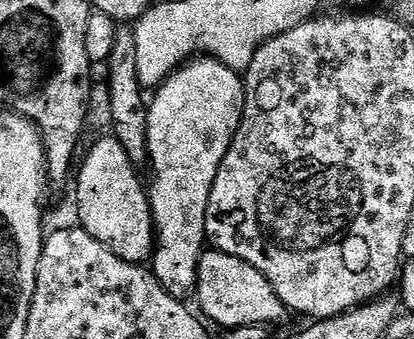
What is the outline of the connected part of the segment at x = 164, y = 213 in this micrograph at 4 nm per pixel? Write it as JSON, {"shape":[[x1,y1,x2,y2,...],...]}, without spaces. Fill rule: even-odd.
{"shape":[[194,58,181,65,161,83,148,101,147,142,148,167,153,167,153,181,148,181,149,205,153,211,155,247,151,261,153,277,167,294,188,301,197,290,197,271,202,252,207,248,205,215,211,198,211,186,219,174,219,166,241,125,245,105,245,81,242,73,212,58]]}

